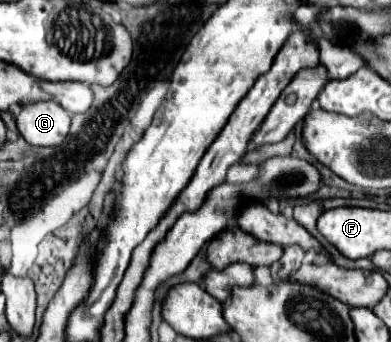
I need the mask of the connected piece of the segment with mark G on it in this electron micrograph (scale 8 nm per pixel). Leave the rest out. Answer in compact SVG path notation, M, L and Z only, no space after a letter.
M56 101L22 105L22 111L16 117L20 135L36 147L60 145L66 139L66 133L70 133L70 121L72 115Z

